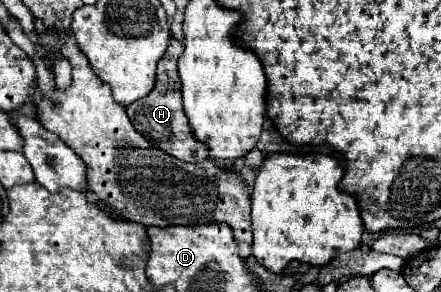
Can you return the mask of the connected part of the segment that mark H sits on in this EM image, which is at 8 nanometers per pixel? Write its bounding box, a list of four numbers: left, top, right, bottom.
[126,39,210,163]

